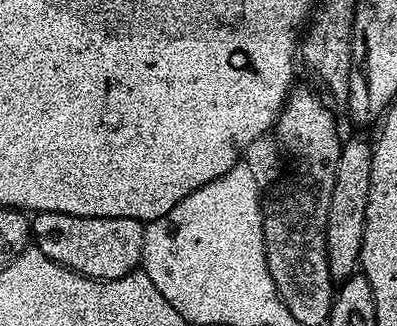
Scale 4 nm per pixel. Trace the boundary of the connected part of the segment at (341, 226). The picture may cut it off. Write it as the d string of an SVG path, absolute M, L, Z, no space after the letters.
M353 137L341 146L335 171L335 187L329 200L329 214L325 224L325 250L329 256L329 273L334 279L352 277L358 272L363 247L363 231L367 215L367 195L371 191L371 161L373 145L361 137Z

